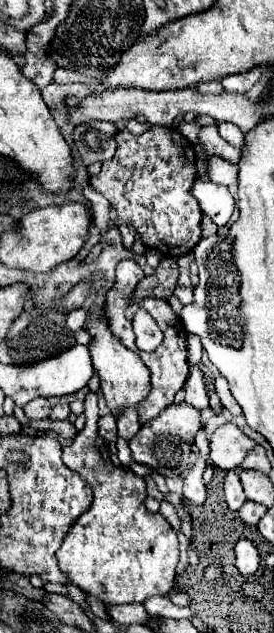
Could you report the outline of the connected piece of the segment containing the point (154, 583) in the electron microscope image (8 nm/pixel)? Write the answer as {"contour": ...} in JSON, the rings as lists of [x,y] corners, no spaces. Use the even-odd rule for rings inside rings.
{"contour":[[[89,393],[85,397],[87,409],[85,409],[85,427],[77,433],[77,437],[63,447],[63,463],[71,471],[79,473],[81,479],[87,481],[87,485],[93,489],[93,503],[69,529],[65,535],[57,555],[61,571],[65,571],[73,585],[83,589],[85,593],[91,593],[99,597],[105,605],[123,605],[123,603],[143,603],[147,597],[153,595],[167,595],[175,585],[175,567],[179,561],[179,541],[177,533],[171,529],[167,519],[161,513],[149,513],[143,505],[147,493],[145,493],[145,481],[143,477],[135,475],[129,469],[115,467],[109,459],[107,443],[97,433],[97,395]]]}

